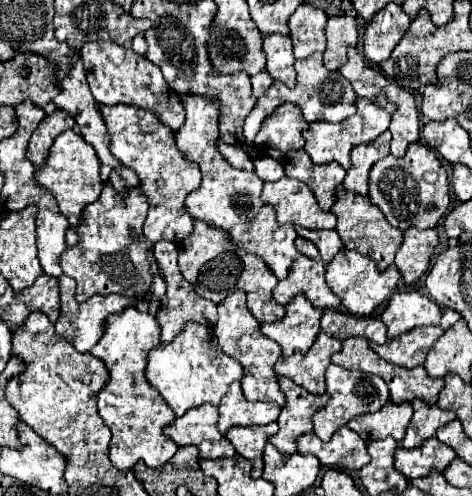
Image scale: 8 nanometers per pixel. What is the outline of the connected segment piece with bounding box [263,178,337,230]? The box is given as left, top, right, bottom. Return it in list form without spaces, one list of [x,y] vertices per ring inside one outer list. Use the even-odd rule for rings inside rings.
[[[281,178],[263,186],[263,202],[271,204],[277,212],[277,222],[299,224],[305,228],[335,228],[337,218],[331,212],[323,212],[309,190],[309,186]]]

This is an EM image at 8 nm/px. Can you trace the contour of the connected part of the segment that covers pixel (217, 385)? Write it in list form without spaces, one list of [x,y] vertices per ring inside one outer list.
[[[189,322],[189,326],[185,326],[185,332],[179,334],[175,342],[159,344],[159,348],[149,354],[147,380],[159,390],[159,394],[165,398],[175,416],[183,416],[187,410],[197,408],[205,402],[217,406],[227,394],[229,386],[241,378],[241,366],[233,362],[233,358],[225,356],[225,352],[217,344],[213,330],[205,326],[201,328],[195,322]]]

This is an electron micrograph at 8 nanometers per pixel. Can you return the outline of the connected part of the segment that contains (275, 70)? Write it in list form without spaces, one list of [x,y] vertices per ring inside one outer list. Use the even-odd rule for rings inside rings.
[[[269,34],[263,38],[263,54],[267,58],[267,72],[273,80],[283,82],[285,86],[295,86],[295,70],[293,70],[293,44],[289,36]]]

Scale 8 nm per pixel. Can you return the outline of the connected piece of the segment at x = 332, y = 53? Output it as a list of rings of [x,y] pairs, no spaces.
[[[333,16],[327,20],[327,50],[323,52],[325,66],[339,70],[347,62],[347,50],[357,46],[357,22],[351,16]]]

